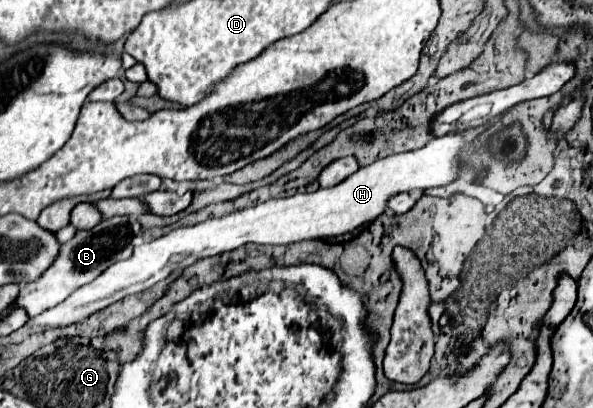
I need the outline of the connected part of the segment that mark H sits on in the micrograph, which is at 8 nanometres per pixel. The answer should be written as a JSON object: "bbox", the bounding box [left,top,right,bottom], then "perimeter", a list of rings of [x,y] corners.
{"bbox":[28,117,498,327],"perimeter":[[[494,117],[492,121],[476,129],[458,131],[446,137],[436,137],[432,143],[428,143],[422,149],[414,149],[414,151],[384,157],[382,161],[374,161],[372,165],[360,167],[340,185],[334,185],[330,189],[318,189],[314,193],[292,195],[284,199],[270,199],[256,207],[240,209],[226,217],[208,219],[192,227],[180,227],[150,243],[136,245],[130,259],[110,265],[100,277],[96,277],[92,283],[78,287],[60,305],[48,309],[46,313],[40,313],[38,317],[30,317],[28,327],[34,327],[34,325],[36,327],[66,327],[66,325],[78,323],[90,317],[92,313],[108,307],[110,303],[124,299],[126,295],[140,293],[152,287],[154,283],[166,279],[176,269],[186,269],[198,259],[232,251],[244,243],[288,245],[302,239],[328,239],[328,237],[340,237],[342,233],[354,231],[358,225],[364,225],[366,221],[372,221],[380,213],[384,213],[386,209],[384,205],[390,195],[404,193],[410,189],[424,191],[428,187],[448,185],[450,181],[454,181],[460,171],[460,159],[458,159],[460,147],[464,147],[466,141],[474,141],[480,133],[484,133],[496,121],[498,117]]]}

